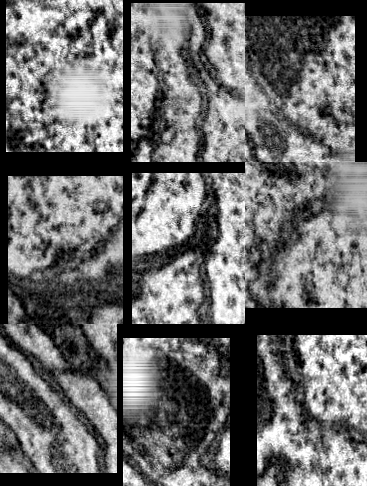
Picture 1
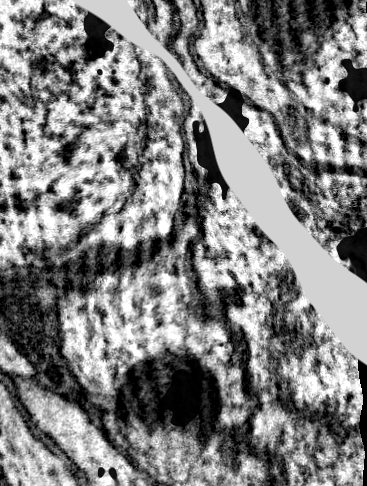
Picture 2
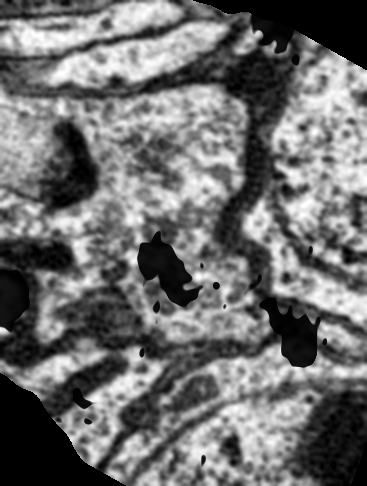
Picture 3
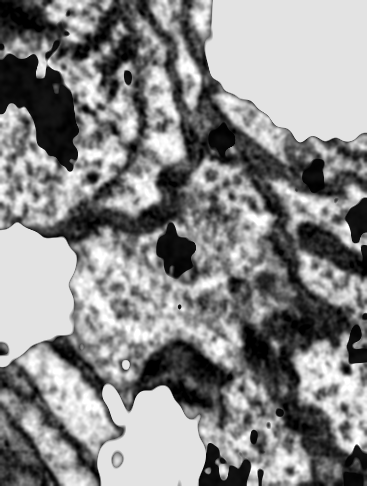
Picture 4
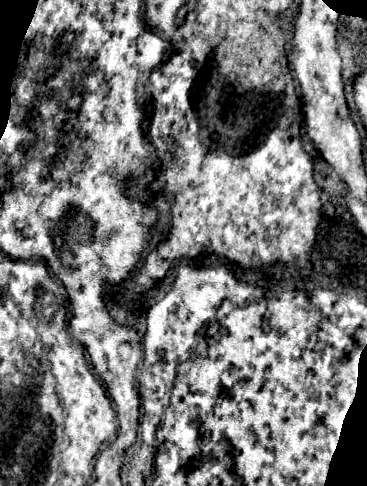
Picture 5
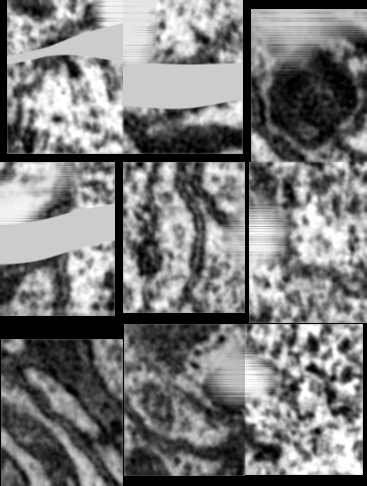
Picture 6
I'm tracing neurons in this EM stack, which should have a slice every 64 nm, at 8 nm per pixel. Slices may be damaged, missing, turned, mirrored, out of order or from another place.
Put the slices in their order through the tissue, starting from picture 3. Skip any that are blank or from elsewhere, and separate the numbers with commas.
3, 4, 5, 2, 1, 6

